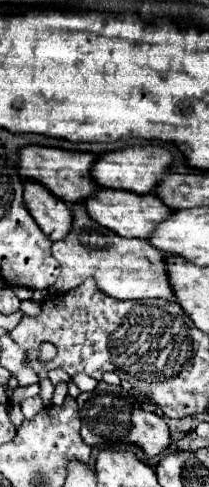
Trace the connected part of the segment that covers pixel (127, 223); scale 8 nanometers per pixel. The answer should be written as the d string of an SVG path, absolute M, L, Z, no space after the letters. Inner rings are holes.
M100 188L94 194L90 194L90 198L86 198L86 202L82 204L88 216L96 224L112 230L114 234L122 238L148 238L150 230L154 230L154 226L158 226L158 222L162 222L162 218L170 214L170 210L166 210L166 206L162 206L162 202L154 198L154 194L138 196L134 192L124 192L124 190L102 190Z

